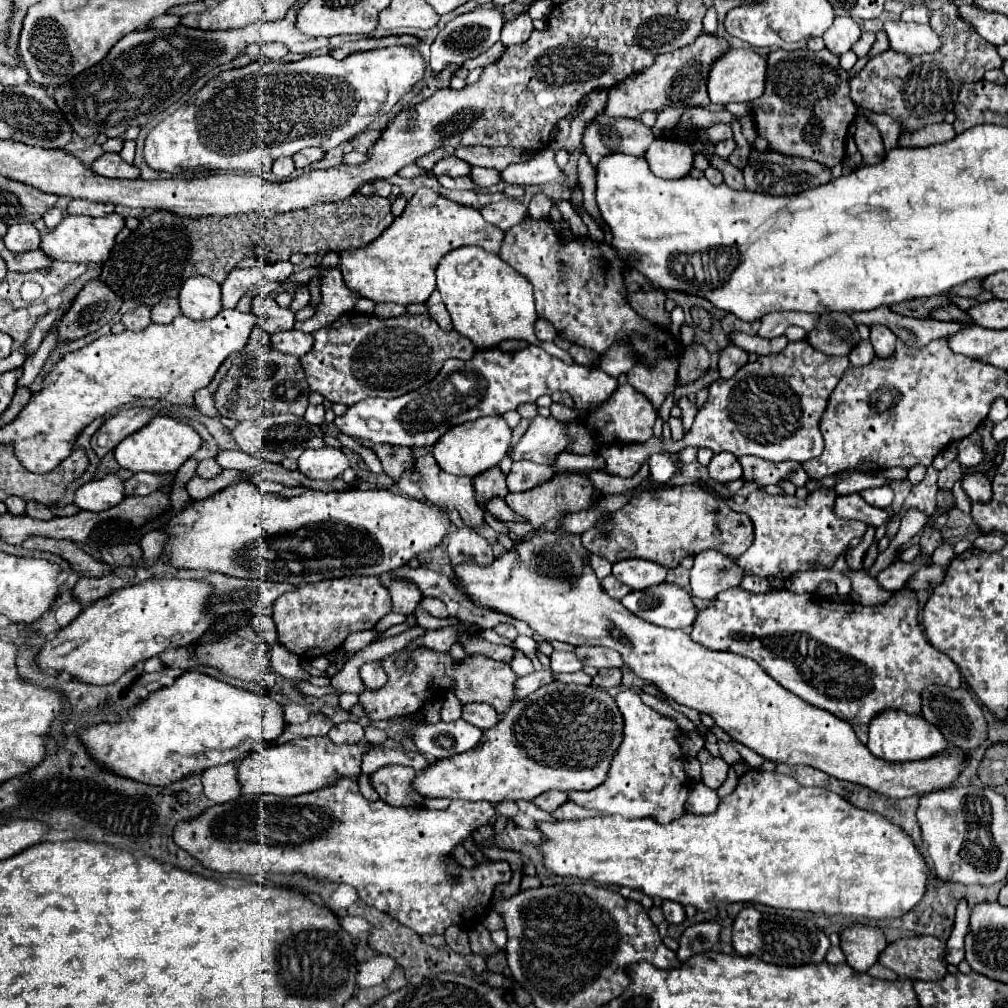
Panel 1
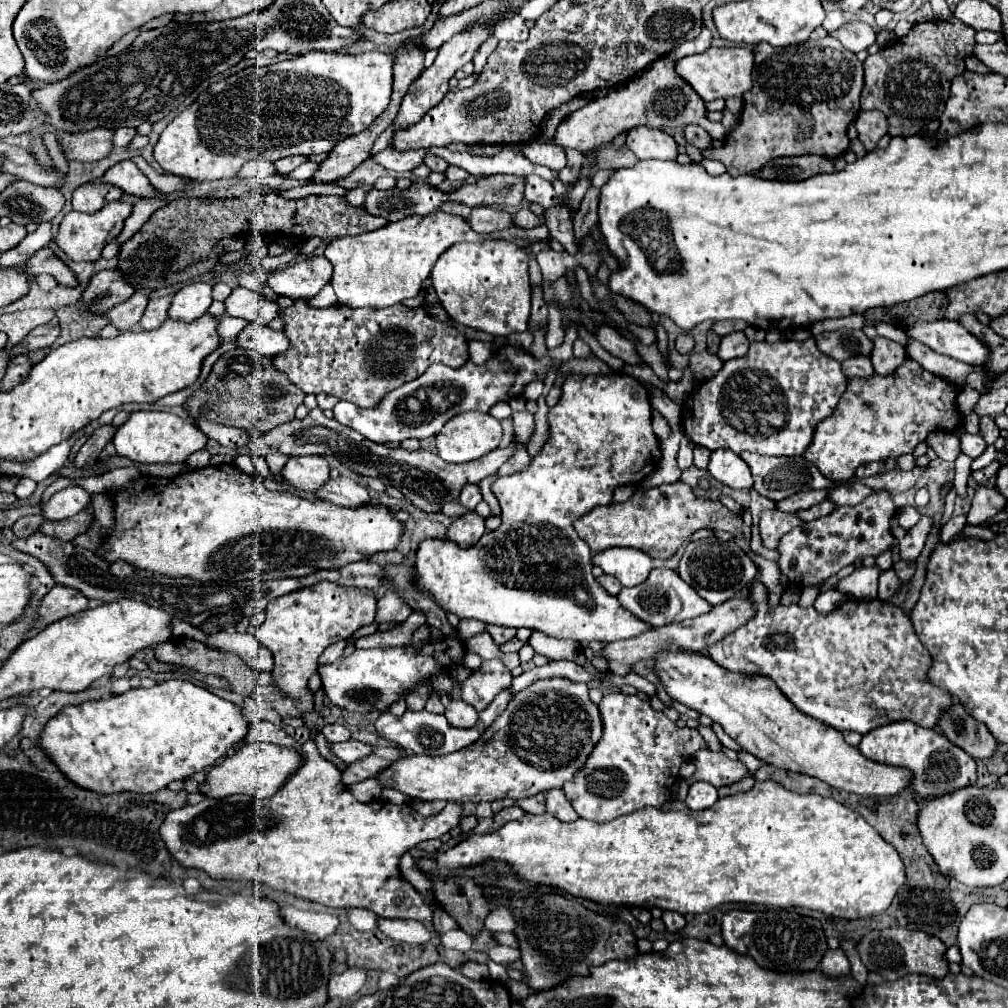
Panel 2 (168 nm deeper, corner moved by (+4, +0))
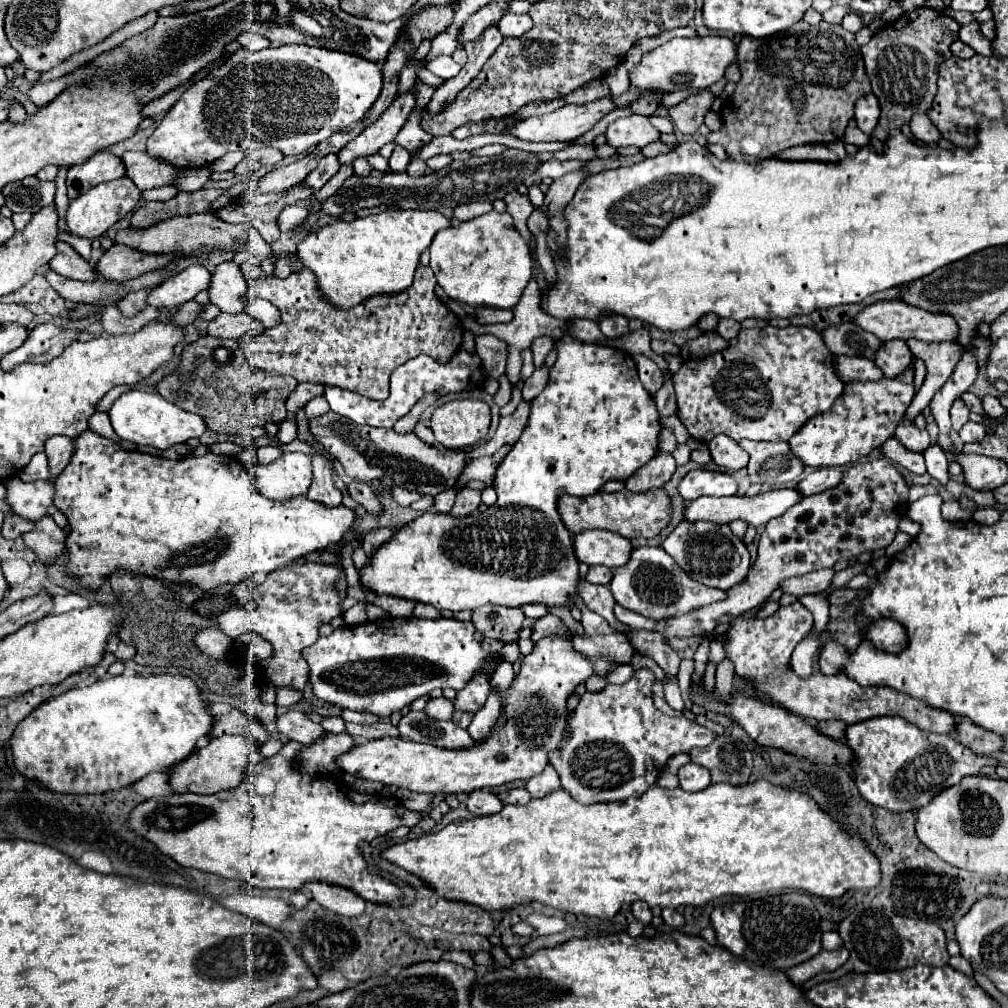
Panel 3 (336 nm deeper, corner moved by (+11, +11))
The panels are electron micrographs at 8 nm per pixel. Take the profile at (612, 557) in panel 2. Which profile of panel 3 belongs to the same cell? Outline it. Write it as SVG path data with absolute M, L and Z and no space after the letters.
M589 529L573 537L575 553L581 563L605 565L611 569L623 567L629 561L633 545L629 539L603 529Z

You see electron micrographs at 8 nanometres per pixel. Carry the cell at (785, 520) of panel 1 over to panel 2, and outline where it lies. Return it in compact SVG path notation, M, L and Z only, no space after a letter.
M776 508L764 510L762 516L760 516L760 536L762 536L764 546L776 548L780 536L790 532L798 524L804 524L804 522L798 520L796 514L786 514L786 512L780 512Z

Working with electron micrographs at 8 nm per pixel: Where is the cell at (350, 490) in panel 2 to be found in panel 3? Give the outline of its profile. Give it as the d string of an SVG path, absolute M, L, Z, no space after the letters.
M351 481L347 483L347 493L353 501L363 505L369 513L381 513L381 503L377 493L363 481Z

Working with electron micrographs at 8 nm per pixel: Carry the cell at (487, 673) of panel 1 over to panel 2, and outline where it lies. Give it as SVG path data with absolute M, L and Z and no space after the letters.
M486 660L480 670L474 670L470 680L462 684L462 700L474 706L476 712L482 712L510 682L510 670L500 660Z

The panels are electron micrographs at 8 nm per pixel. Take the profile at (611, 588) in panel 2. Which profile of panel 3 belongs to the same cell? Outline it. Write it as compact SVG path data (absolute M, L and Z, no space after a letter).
M589 567L589 573L585 575L587 583L595 583L595 585L609 585L613 577L613 571L607 567Z

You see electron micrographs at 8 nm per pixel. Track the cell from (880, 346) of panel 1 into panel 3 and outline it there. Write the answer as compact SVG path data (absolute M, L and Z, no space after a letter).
M885 341L881 343L881 347L875 351L873 357L875 365L879 365L879 369L883 369L885 377L895 377L897 373L901 373L903 369L907 369L913 361L913 355L907 347L905 341Z

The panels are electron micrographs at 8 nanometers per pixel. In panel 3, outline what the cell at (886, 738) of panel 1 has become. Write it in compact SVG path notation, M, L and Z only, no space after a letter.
M873 717L871 721L849 725L845 739L857 757L853 767L861 797L889 811L917 811L925 807L937 793L959 783L965 775L979 775L985 766L998 766L995 759L979 757L971 749L963 747L953 735L923 733L923 729L919 729L917 725L907 725L907 721L903 721L901 717Z

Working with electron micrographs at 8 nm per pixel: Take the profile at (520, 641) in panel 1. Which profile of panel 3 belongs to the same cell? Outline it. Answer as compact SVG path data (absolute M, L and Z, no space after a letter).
M529 603L529 605L523 605L521 609L523 609L527 619L539 619L539 617L547 615L547 607L541 603Z

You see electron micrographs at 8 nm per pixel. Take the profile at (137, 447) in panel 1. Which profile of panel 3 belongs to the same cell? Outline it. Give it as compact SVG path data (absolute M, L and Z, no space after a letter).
M127 391L123 393L109 411L111 425L119 439L131 441L135 445L149 445L155 449L169 449L177 443L185 443L191 437L201 437L207 429L205 421L195 413L183 411L177 405L163 399L159 393L145 393L145 391Z

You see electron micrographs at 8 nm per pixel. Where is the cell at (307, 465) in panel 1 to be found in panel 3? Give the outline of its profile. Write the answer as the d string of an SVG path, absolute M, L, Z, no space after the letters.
M283 453L269 465L257 465L251 469L255 487L269 499L289 499L305 495L313 473L311 457L305 453Z

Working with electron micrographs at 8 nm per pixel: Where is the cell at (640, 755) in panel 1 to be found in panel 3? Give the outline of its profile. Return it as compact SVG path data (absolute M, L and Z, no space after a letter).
M637 669L633 677L623 685L607 685L603 691L585 693L575 707L575 713L569 721L571 731L561 747L549 755L549 759L561 777L563 789L569 791L571 797L581 805L613 803L625 801L629 797L639 797L651 785L655 785L657 775L669 757L677 753L689 753L693 747L707 747L715 739L709 729L697 725L695 721L689 721L685 717L667 717L657 711L651 699L653 681L655 675L649 669Z

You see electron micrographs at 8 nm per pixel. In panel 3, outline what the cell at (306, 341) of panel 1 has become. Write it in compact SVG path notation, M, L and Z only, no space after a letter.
M221 313L217 319L209 323L207 335L221 337L221 339L243 339L245 335L257 337L259 333L263 333L263 329L265 327L249 313L237 313L237 315Z

